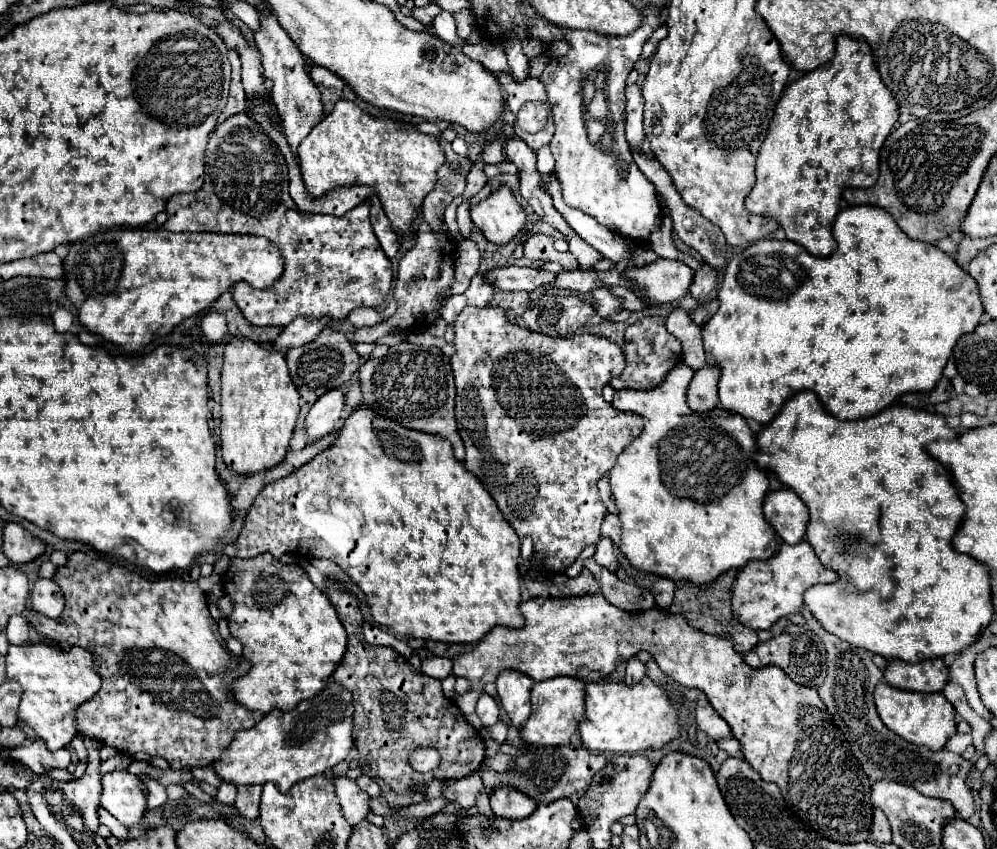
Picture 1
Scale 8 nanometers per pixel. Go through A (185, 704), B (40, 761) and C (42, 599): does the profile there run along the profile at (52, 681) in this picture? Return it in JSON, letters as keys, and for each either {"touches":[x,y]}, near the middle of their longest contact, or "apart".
{"A":{"touches":[93,669]},"B":{"touches":[47,745]},"C":"apart"}

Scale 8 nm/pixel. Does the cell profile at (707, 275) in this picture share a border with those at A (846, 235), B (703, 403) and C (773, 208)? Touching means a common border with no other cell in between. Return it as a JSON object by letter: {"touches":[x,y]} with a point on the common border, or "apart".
{"A":{"touches":[717,286]},"B":"apart","C":"apart"}

